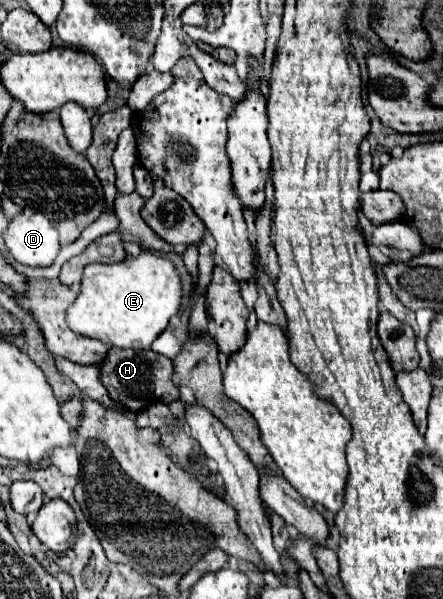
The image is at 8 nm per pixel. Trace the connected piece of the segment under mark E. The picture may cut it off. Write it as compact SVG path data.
M144 250L140 256L128 256L116 264L88 264L84 268L82 288L76 300L66 310L66 324L72 332L102 340L118 348L150 348L150 344L166 330L168 320L178 312L182 302L182 284L180 276L174 270L174 264L168 258L158 256L156 252Z

